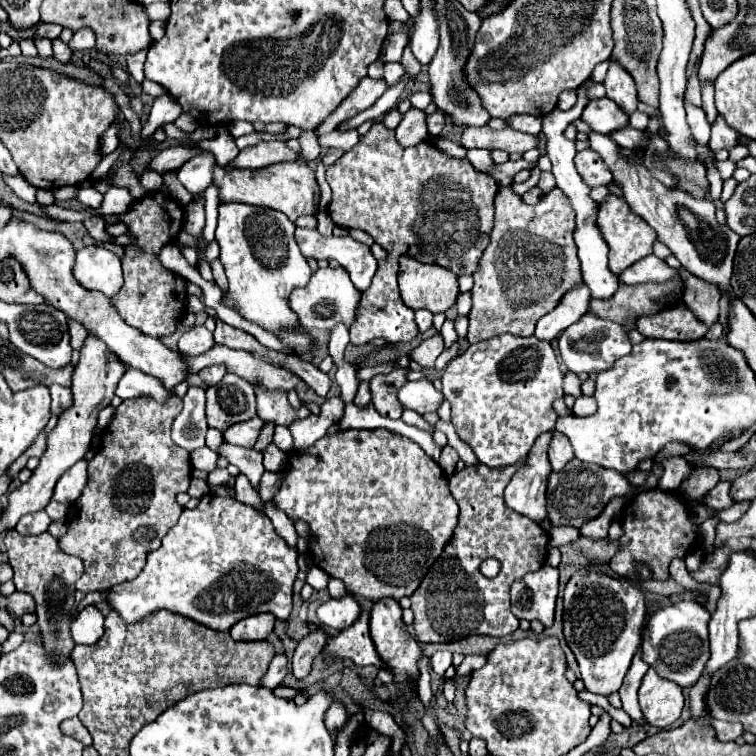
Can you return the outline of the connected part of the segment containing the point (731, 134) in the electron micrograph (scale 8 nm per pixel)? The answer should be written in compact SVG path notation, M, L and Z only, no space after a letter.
M721 114L717 116L717 120L711 124L711 140L709 140L709 150L719 152L719 150L731 150L739 144L739 132L731 130L731 126L727 126L727 122L721 118Z

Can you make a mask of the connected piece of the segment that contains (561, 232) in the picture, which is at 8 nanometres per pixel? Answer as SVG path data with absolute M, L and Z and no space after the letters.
M501 186L495 198L495 226L493 232L489 234L489 246L485 248L479 268L473 274L475 286L471 290L473 294L473 308L469 312L469 334L467 340L469 344L483 342L501 334L513 334L513 336L531 336L535 322L549 314L561 298L577 288L583 282L581 276L581 266L577 258L577 246L573 242L573 228L575 228L575 218L573 218L571 204L567 202L567 196L559 190L553 188L547 192L535 206L529 206L517 196L511 186Z

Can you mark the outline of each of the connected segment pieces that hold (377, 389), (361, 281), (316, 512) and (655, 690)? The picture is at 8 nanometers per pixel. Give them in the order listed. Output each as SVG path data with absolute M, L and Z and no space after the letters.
M393 366L393 370L389 374L377 374L375 378L369 380L373 406L381 416L401 418L403 404L399 402L397 392L407 382L407 374L409 374L409 368Z
M303 228L295 230L295 238L305 258L316 260L333 258L347 268L357 290L363 292L369 288L377 270L377 260L371 254L369 246L357 242L351 236L325 238L317 230L303 230Z
M387 428L333 432L317 440L309 450L299 452L295 462L289 458L283 472L285 478L273 502L289 518L301 518L311 526L309 550L313 564L343 580L355 598L379 602L383 598L411 596L449 544L457 526L459 508L451 498L445 472L419 444Z
M647 670L641 688L639 688L639 704L643 718L657 726L657 728L667 728L673 724L681 710L683 710L683 692L675 682L663 680L655 670Z

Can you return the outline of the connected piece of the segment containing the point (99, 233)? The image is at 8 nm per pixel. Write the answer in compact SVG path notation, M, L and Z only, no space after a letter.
M89 218L89 220L85 220L83 224L85 224L85 228L89 230L89 234L91 234L95 240L99 240L99 242L113 242L113 240L115 240L115 236L107 234L105 224L103 224L101 218Z

